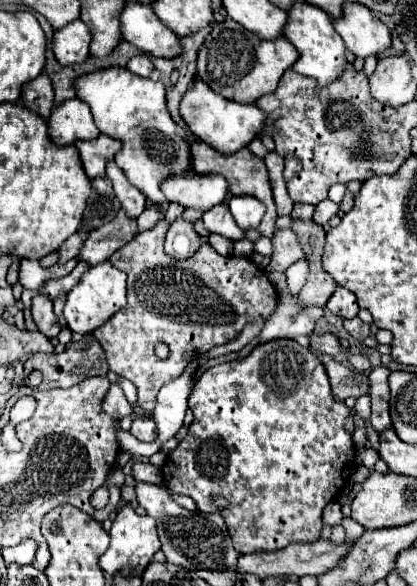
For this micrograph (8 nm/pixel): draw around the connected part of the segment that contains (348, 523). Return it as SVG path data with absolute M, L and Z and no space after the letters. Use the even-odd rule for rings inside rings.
M343 519L343 527L345 527L345 533L347 533L347 543L355 543L357 539L359 539L359 535L363 535L363 527L357 523L357 521L353 521L353 519Z

